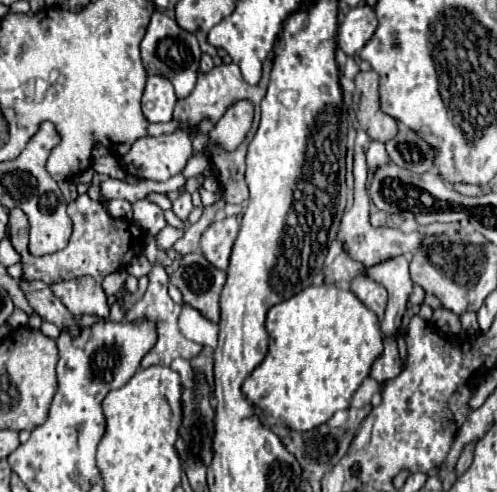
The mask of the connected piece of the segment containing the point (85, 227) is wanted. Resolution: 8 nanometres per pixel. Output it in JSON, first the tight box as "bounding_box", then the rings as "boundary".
{"bounding_box":[10,193,144,285],"boundary":[[[86,193],[78,195],[78,199],[68,203],[68,215],[70,215],[72,225],[74,225],[68,245],[62,251],[34,257],[28,251],[29,223],[26,223],[26,215],[18,209],[10,211],[10,227],[12,227],[10,241],[12,241],[12,247],[20,253],[24,279],[28,279],[28,281],[36,279],[36,281],[44,281],[50,285],[52,281],[68,281],[68,279],[90,275],[98,283],[102,283],[102,279],[106,275],[126,267],[142,251],[144,233],[132,221],[110,217],[104,211],[104,207],[98,201],[92,201]]]}

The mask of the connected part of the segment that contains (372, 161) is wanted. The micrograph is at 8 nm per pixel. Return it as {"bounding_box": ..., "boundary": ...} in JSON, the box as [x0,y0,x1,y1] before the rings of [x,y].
{"bounding_box":[366,141,390,171],"boundary":[[[372,141],[370,147],[368,147],[368,151],[366,151],[366,161],[368,161],[368,167],[370,167],[372,171],[376,171],[378,167],[390,163],[390,157],[388,157],[388,153],[386,153],[386,149],[384,149],[384,143]]]}

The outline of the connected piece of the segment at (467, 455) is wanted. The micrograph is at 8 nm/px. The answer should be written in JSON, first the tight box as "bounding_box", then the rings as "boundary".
{"bounding_box":[456,443,474,475],"boundary":[[[468,443],[468,445],[462,449],[462,455],[460,455],[458,463],[456,463],[456,473],[458,473],[458,475],[462,475],[462,473],[470,467],[472,457],[474,457],[474,443]]]}

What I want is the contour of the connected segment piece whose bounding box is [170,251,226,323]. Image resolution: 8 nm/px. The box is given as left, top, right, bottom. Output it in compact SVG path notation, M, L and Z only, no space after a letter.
M190 253L180 259L180 267L170 277L172 285L184 295L184 303L196 307L204 317L220 321L220 291L226 283L226 271L208 263L202 253Z

